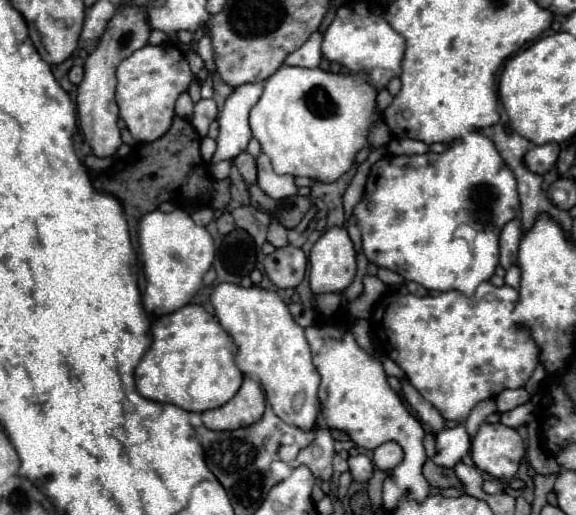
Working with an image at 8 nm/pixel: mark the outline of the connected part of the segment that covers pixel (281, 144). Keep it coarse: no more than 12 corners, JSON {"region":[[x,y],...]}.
{"region":[[281,66],[251,130],[277,174],[335,182],[367,142],[363,74]]}

